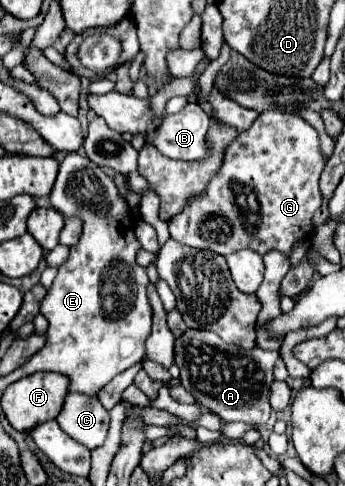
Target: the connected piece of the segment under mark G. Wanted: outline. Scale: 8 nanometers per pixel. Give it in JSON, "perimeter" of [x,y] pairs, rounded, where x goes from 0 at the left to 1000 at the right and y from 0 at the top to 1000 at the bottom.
{"perimeter":[[[786,224],[751,233],[733,257],[704,270],[681,294],[652,315],[652,335],[641,352],[612,368],[606,385],[588,401],[554,409],[525,442],[507,442],[490,455],[496,492],[554,504],[571,512],[600,512],[635,521],[646,529],[693,516],[733,512],[751,525],[780,521],[786,512],[814,516],[826,529],[843,525],[849,504],[901,488],[907,479],[907,438],[930,426],[930,393],[925,393],[925,360],[942,344],[942,323],[925,307],[919,270],[878,249],[872,241]]]}

